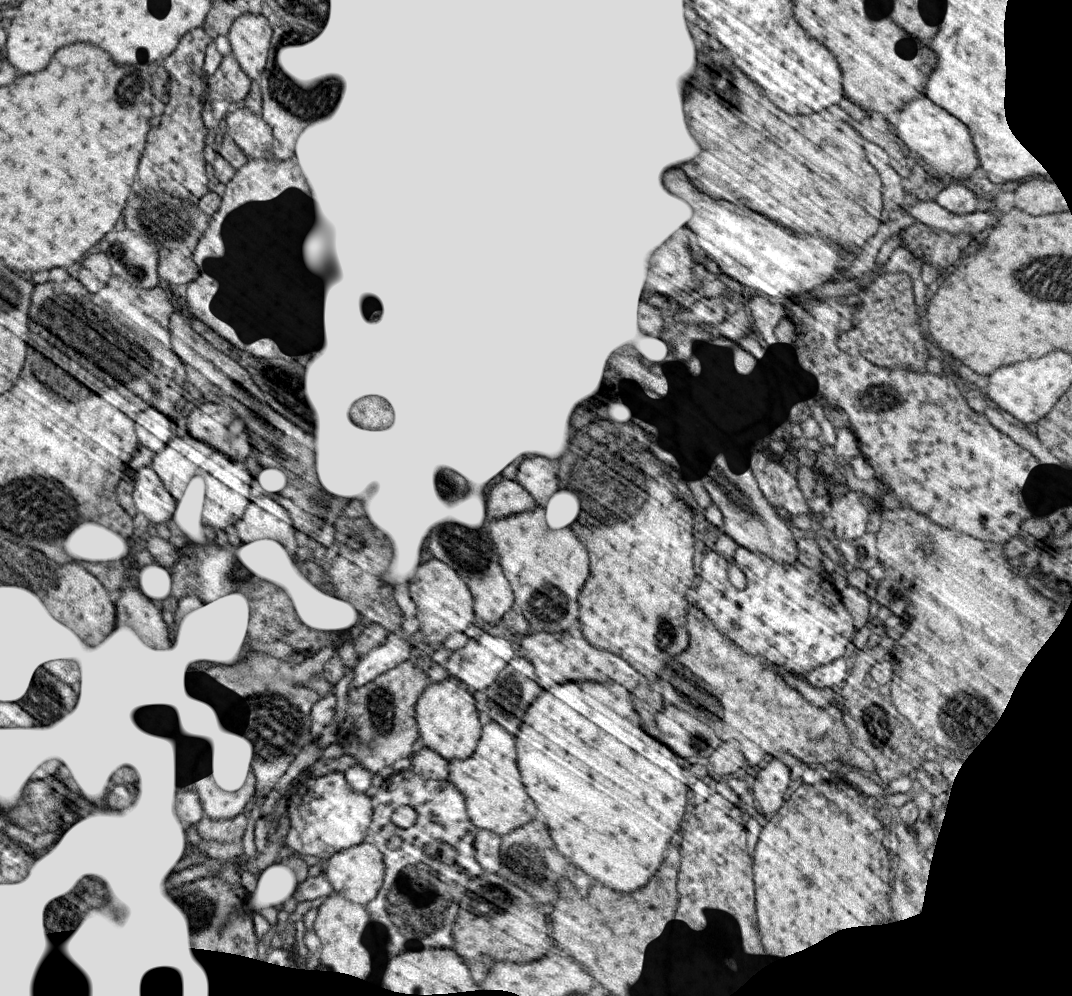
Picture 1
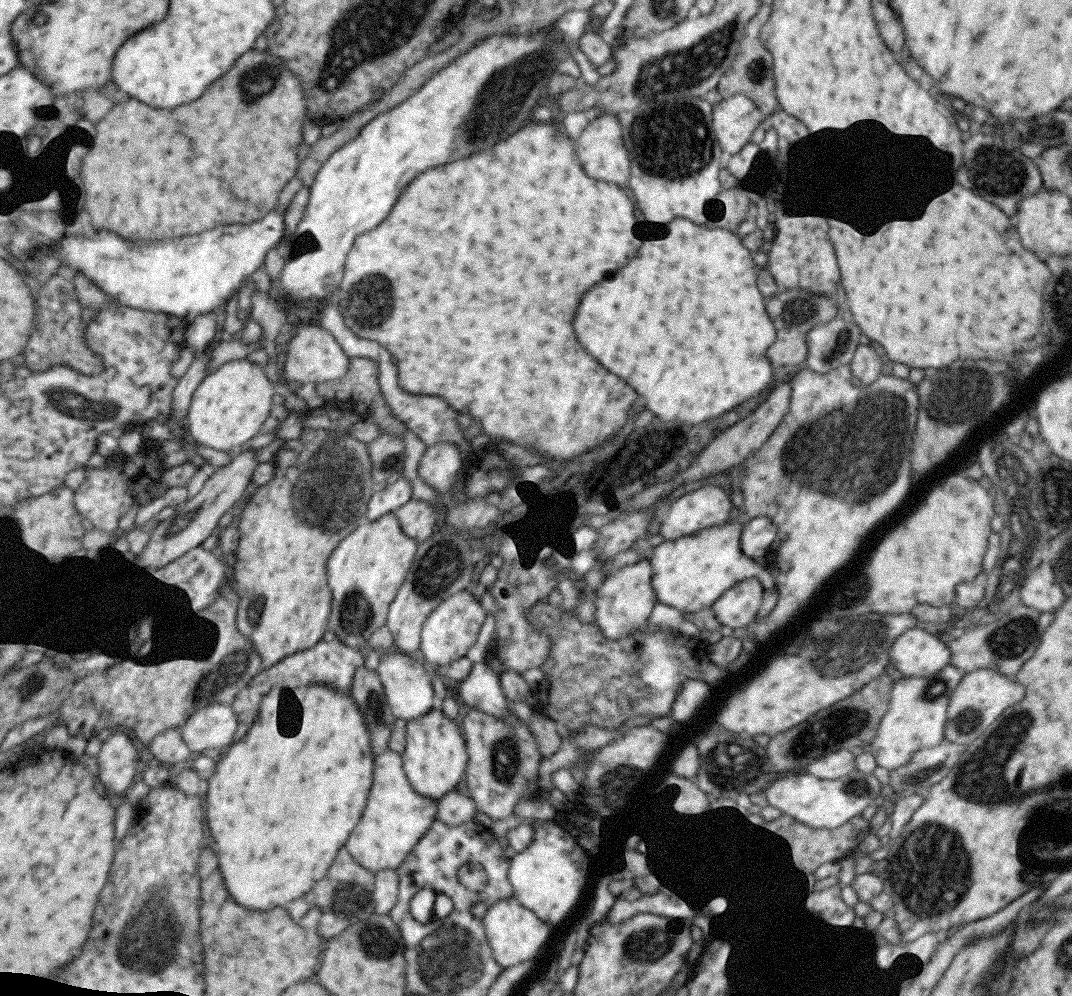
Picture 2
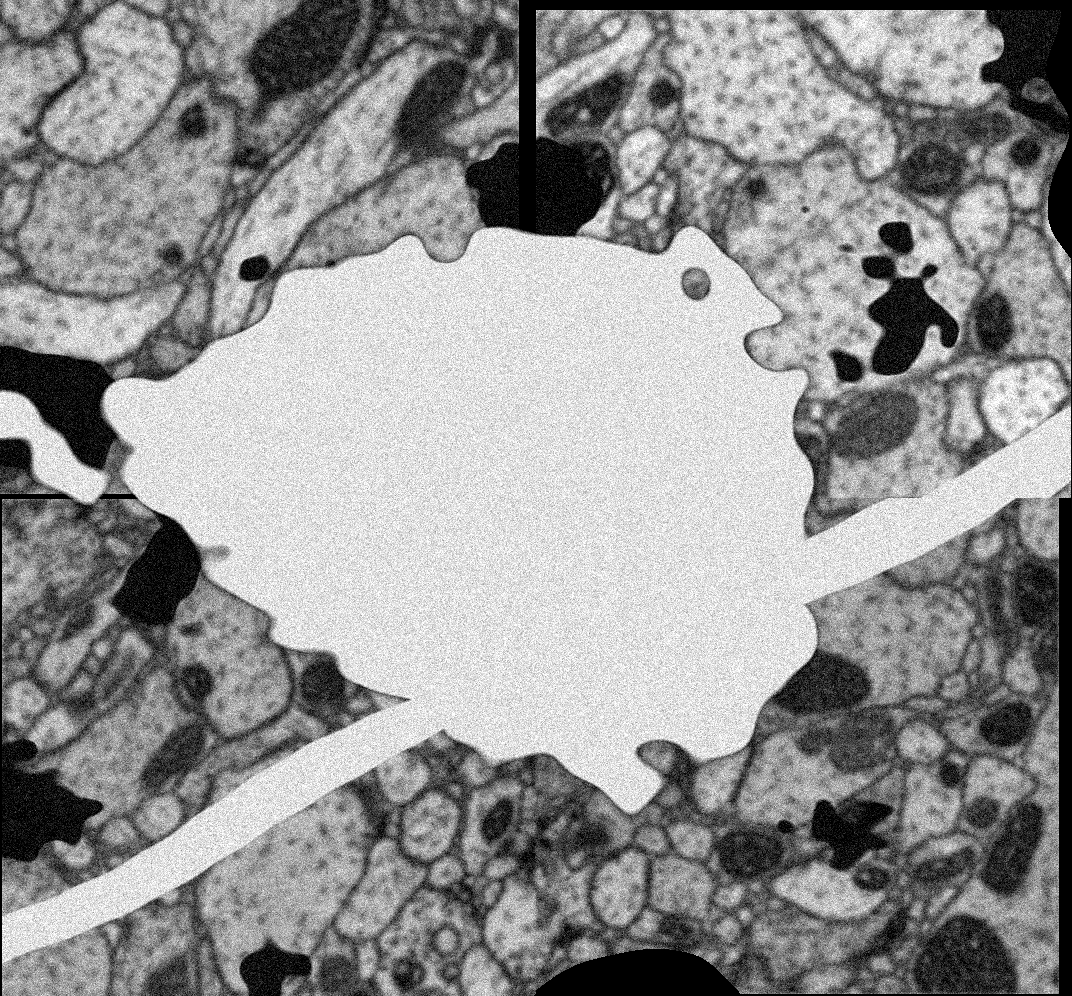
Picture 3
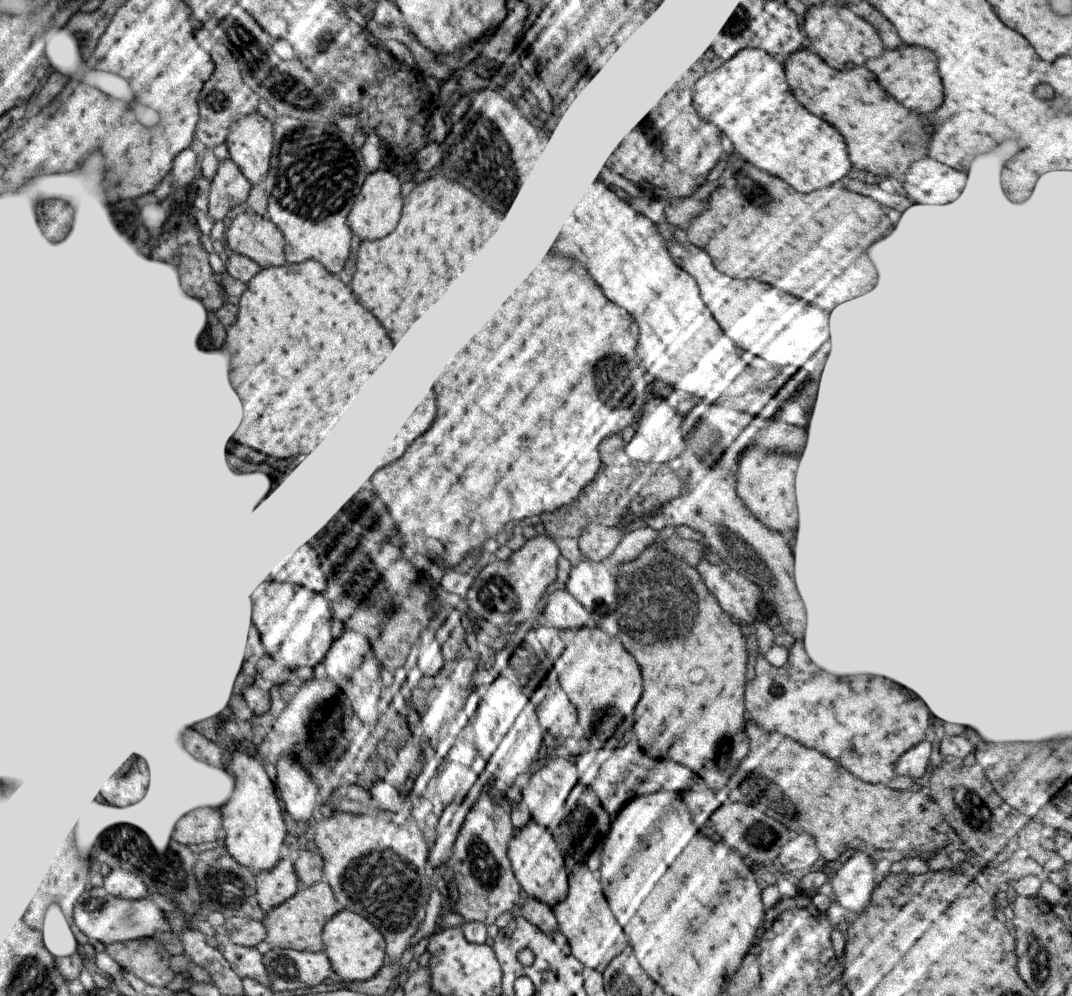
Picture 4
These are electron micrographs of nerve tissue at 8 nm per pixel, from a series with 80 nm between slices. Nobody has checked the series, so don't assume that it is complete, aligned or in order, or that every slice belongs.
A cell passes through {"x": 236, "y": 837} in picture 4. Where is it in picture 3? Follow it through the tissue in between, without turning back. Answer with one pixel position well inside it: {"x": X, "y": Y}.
{"x": 718, "y": 771}

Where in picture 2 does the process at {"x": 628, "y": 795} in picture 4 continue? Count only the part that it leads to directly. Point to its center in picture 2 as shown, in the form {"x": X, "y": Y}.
{"x": 330, "y": 661}

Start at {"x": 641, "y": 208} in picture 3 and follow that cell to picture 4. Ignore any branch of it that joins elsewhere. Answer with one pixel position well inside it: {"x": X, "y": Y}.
{"x": 230, "y": 187}

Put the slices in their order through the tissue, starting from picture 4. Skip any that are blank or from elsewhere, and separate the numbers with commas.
4, 1, 2, 3

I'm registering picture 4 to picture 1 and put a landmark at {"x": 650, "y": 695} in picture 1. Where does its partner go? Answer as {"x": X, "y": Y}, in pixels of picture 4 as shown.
{"x": 712, "y": 796}

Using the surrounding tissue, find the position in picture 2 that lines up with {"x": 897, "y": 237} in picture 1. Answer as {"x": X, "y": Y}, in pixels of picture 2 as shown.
{"x": 56, "y": 233}

